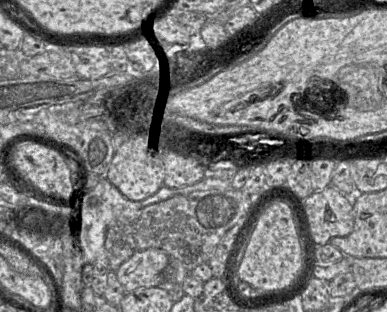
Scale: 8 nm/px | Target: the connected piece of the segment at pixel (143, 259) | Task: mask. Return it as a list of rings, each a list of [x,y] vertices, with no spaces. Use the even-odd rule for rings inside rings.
[[[161,249],[139,251],[125,260],[116,270],[118,281],[126,292],[163,285],[163,271],[169,256]]]

